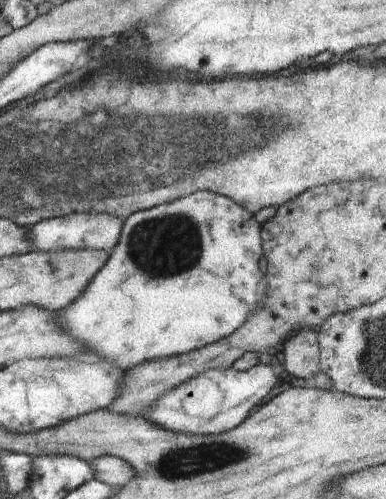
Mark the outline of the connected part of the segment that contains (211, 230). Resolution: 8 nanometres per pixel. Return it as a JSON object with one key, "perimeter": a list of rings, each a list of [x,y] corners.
{"perimeter":[[[201,190],[186,195],[184,198],[176,199],[174,202],[160,204],[154,208],[138,211],[125,218],[122,232],[117,245],[109,253],[106,264],[92,278],[84,294],[80,294],[74,304],[66,307],[66,310],[56,311],[56,322],[58,326],[68,332],[72,338],[84,342],[84,346],[100,356],[100,359],[110,360],[116,368],[128,371],[129,368],[158,358],[168,358],[176,354],[184,354],[203,346],[214,344],[217,340],[230,336],[238,330],[244,322],[258,312],[264,306],[266,300],[266,277],[260,272],[260,256],[263,254],[262,240],[260,240],[260,224],[254,214],[250,214],[246,208],[234,202],[231,198],[216,194],[207,190]]]}

